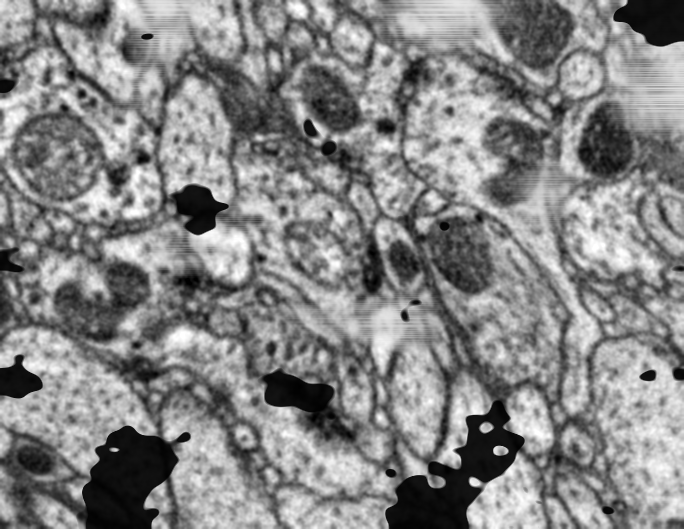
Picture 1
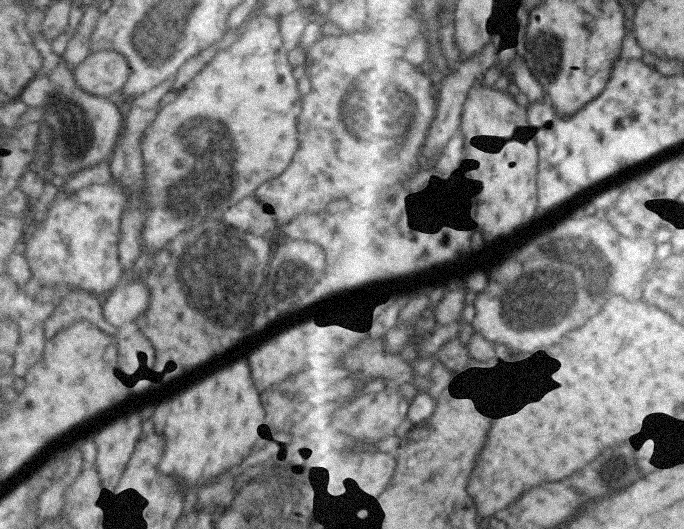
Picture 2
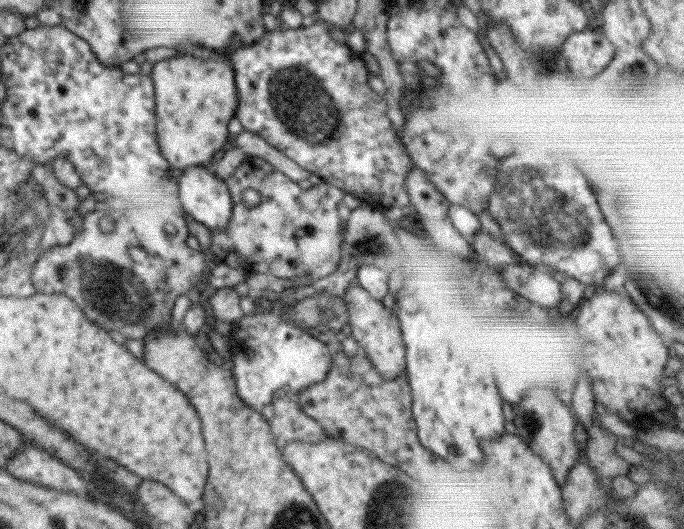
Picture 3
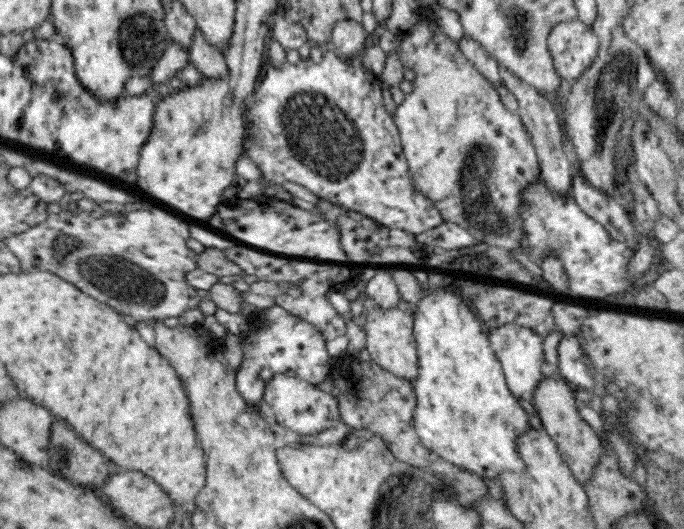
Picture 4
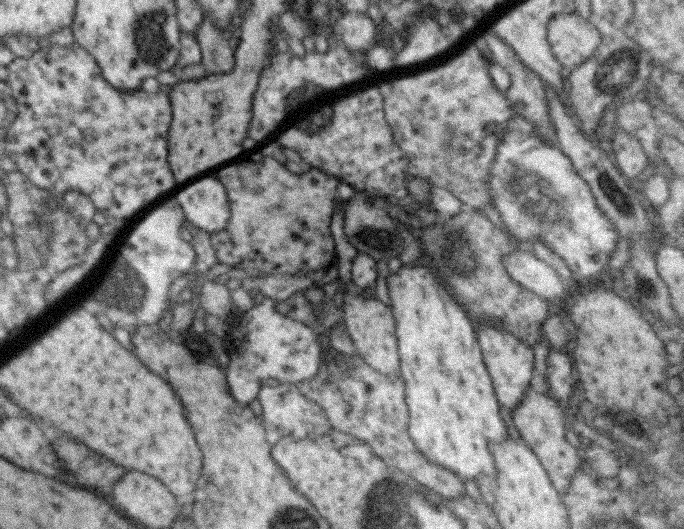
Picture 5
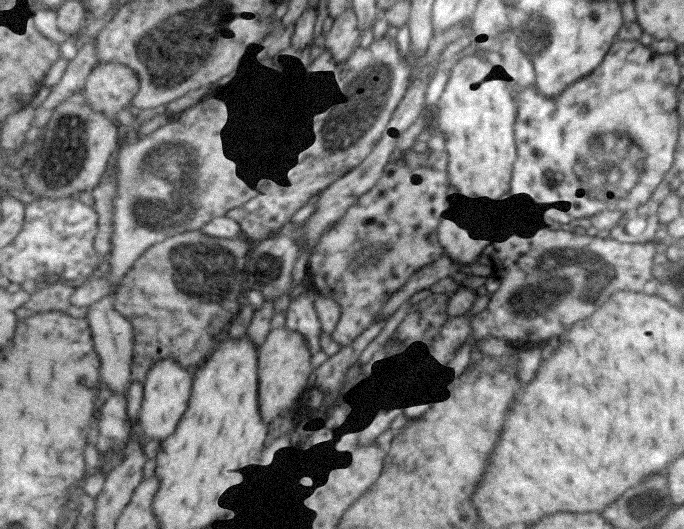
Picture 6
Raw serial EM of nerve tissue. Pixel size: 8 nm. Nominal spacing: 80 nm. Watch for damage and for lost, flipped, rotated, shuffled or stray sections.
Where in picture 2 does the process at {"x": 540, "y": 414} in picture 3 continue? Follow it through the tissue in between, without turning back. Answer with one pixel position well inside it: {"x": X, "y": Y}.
{"x": 114, "y": 444}

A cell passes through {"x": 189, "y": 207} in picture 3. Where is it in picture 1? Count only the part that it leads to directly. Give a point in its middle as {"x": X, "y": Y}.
{"x": 224, "y": 249}

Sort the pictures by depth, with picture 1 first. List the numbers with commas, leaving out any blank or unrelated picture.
1, 6, 2, 4, 5, 3

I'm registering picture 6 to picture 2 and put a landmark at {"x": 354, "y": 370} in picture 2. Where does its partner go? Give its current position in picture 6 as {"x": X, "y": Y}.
{"x": 365, "y": 356}

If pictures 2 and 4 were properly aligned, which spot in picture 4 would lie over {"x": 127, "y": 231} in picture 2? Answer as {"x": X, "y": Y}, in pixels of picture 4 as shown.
{"x": 562, "y": 253}

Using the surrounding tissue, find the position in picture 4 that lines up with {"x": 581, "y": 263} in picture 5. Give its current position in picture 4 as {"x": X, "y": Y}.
{"x": 585, "y": 286}

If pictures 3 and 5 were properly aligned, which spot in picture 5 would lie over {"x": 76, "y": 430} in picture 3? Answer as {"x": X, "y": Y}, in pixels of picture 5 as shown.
{"x": 64, "y": 414}

